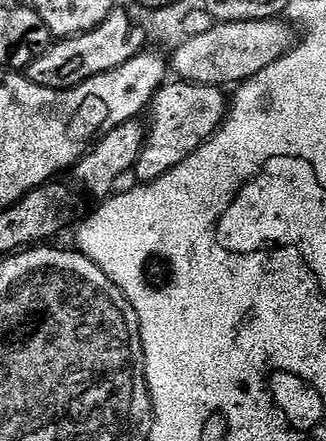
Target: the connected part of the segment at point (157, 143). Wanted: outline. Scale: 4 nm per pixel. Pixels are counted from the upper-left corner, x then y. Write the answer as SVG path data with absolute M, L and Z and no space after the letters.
M179 79L161 85L152 97L152 122L149 120L146 125L144 146L134 166L135 180L147 183L166 175L166 171L178 167L182 159L186 159L208 138L213 137L226 120L224 93L223 88L214 85L200 85L198 82Z

